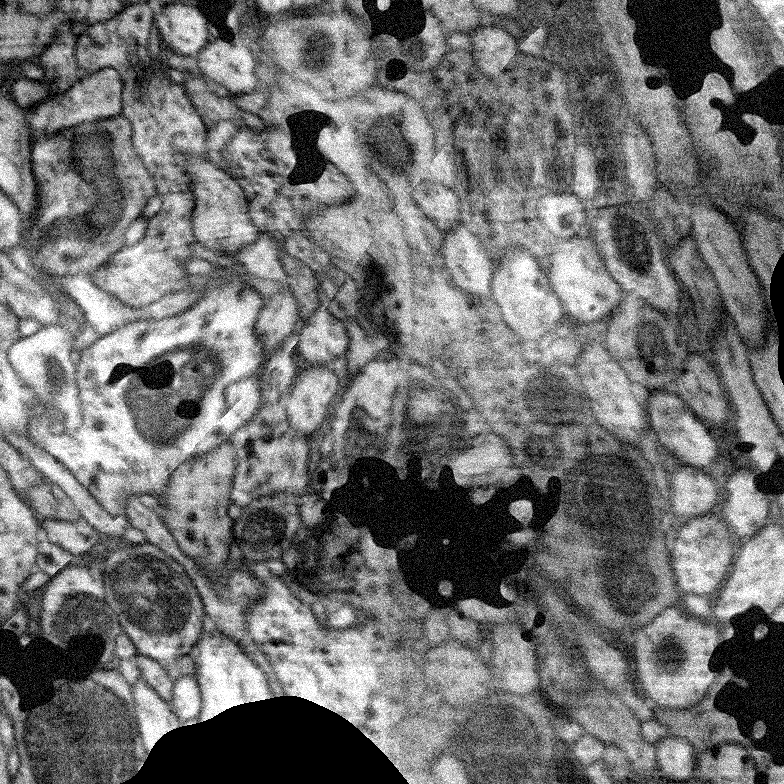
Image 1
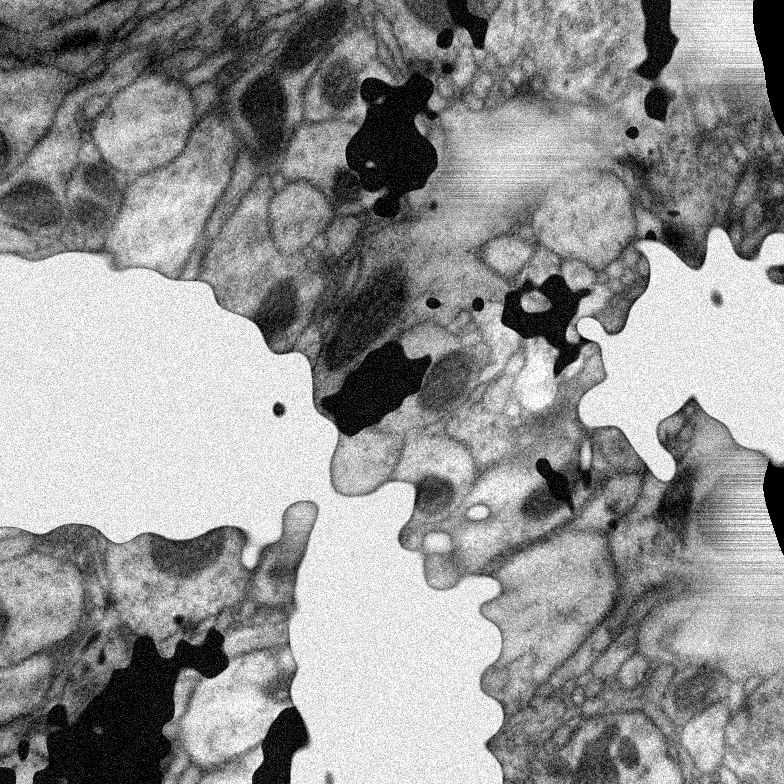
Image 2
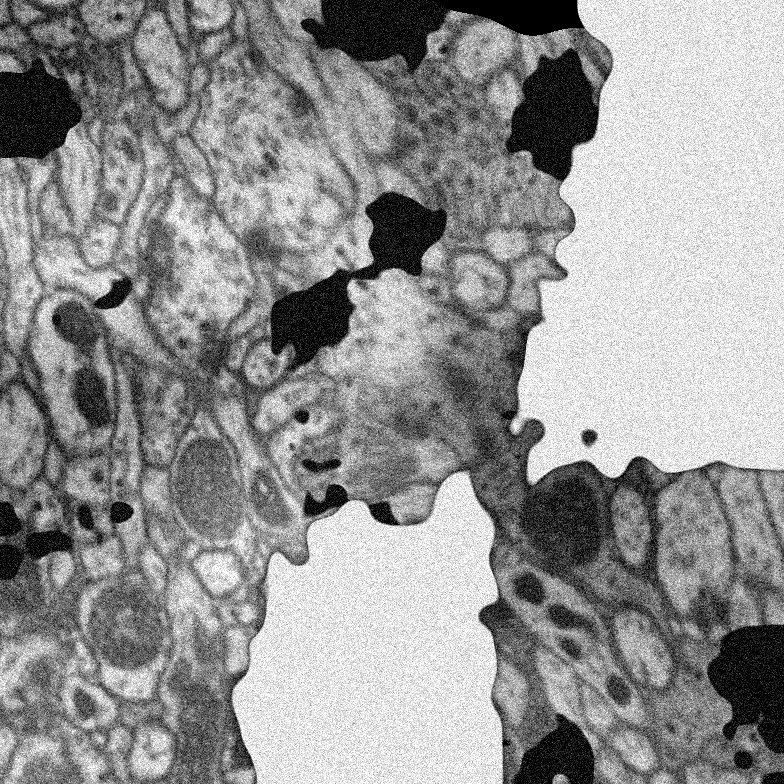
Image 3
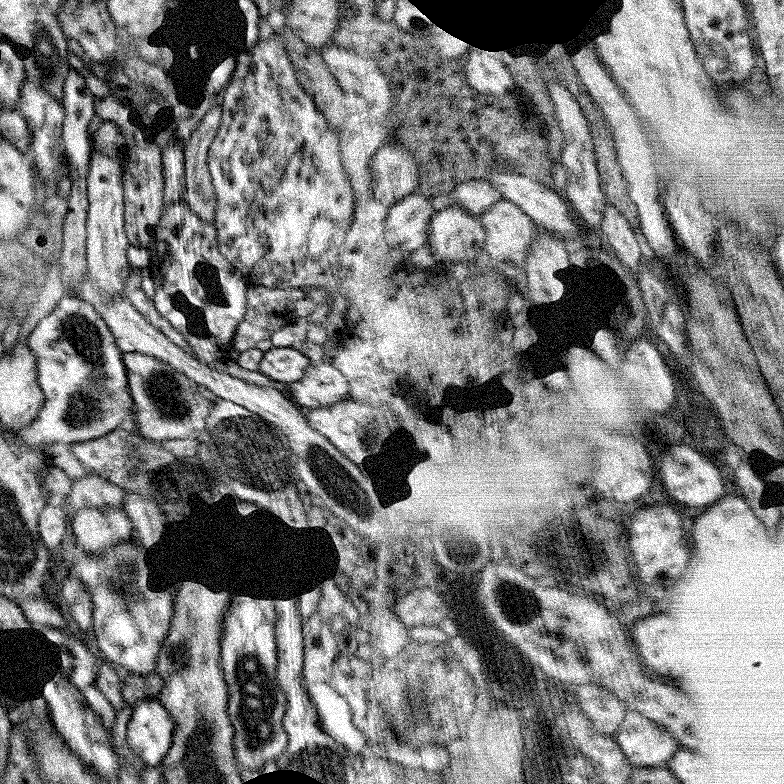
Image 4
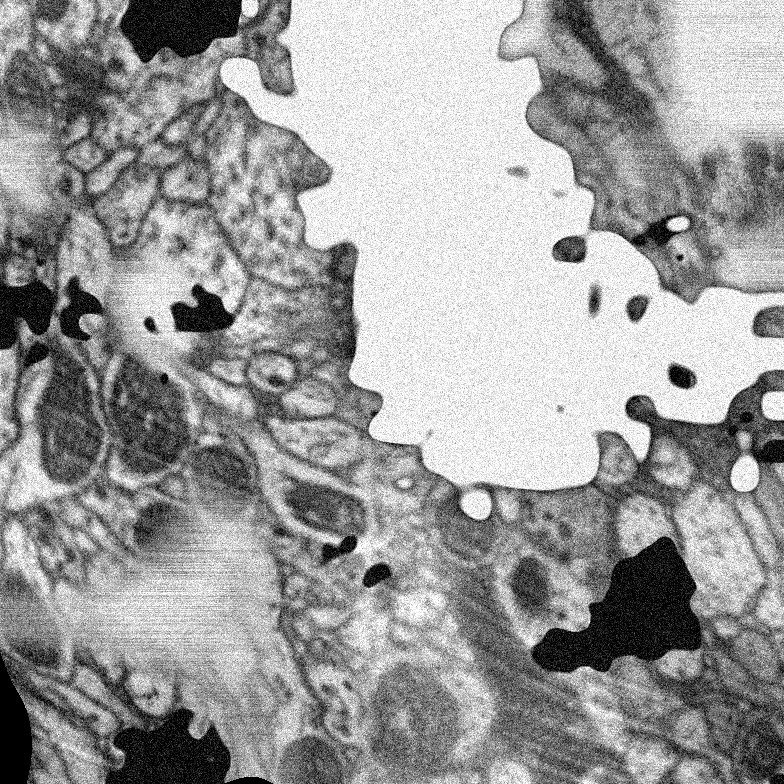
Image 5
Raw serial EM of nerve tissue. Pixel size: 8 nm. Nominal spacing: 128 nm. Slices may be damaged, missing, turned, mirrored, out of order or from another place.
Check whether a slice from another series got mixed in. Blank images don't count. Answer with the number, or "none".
2

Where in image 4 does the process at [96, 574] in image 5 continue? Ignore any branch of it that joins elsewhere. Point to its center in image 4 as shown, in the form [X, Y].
[91, 491]

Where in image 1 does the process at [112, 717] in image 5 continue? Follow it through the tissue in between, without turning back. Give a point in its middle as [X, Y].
[153, 672]

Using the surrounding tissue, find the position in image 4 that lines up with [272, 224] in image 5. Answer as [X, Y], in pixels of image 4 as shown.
[261, 241]

